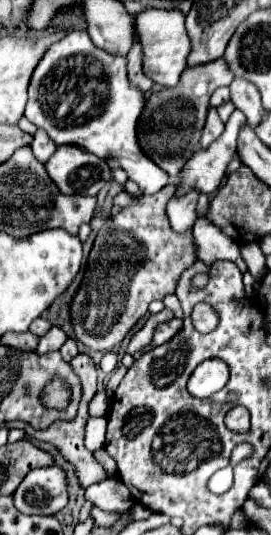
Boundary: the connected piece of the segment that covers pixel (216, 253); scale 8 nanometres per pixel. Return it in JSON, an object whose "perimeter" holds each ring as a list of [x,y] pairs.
{"perimeter":[[[199,218],[193,226],[193,242],[197,244],[197,260],[211,264],[215,260],[227,258],[233,260],[241,272],[247,272],[247,264],[241,258],[239,244],[231,238],[227,238],[217,226],[207,222],[205,218]]]}

